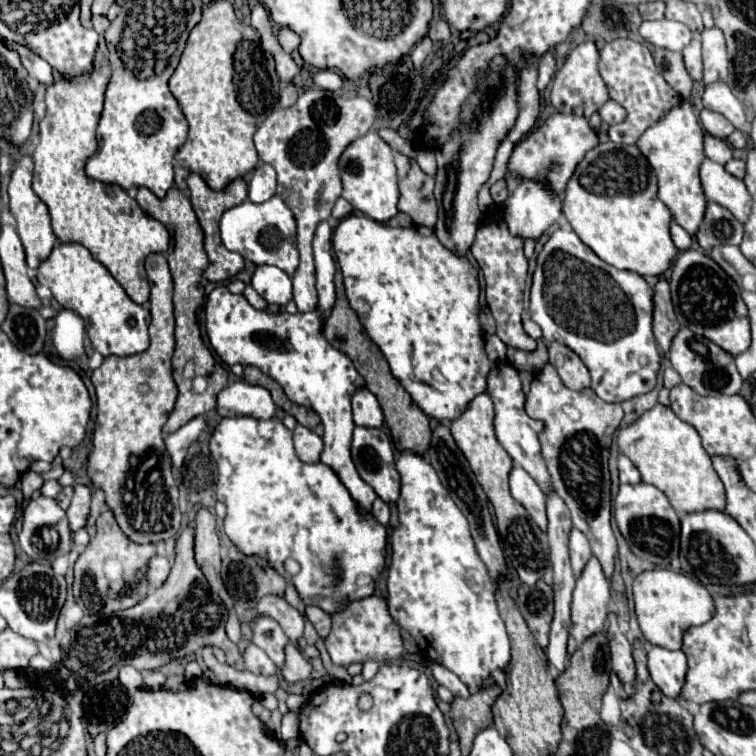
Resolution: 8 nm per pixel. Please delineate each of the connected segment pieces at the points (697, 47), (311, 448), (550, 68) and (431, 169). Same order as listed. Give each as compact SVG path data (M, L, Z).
M695 32L692 42L690 42L690 44L684 48L684 52L682 52L686 70L688 70L688 74L690 74L694 80L702 80L702 56L700 56L702 42L700 34L701 32Z
M298 424L292 432L292 438L294 438L296 456L302 462L312 464L312 462L320 460L320 454L322 454L322 438L320 436L316 436L312 430Z
M546 52L539 61L538 68L538 82L537 88L539 91L543 91L548 83L552 79L552 74L554 74L554 70L556 70L556 62L554 62L554 56L552 56L552 52Z
M420 150L418 158L416 158L420 170L428 176L436 176L436 158L434 158L434 150Z

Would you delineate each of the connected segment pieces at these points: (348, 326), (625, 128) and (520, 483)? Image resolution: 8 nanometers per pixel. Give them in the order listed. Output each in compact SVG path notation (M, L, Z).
M336 282L336 304L332 308L332 314L326 318L324 322L324 336L332 346L338 346L336 350L344 352L356 366L356 370L364 376L366 380L366 388L372 390L372 394L376 394L382 410L384 410L384 418L386 424L390 428L392 434L392 442L394 446L400 450L412 450L416 454L424 454L424 450L430 444L430 420L428 416L416 406L416 402L412 402L410 394L404 390L404 386L392 376L388 362L384 358L384 354L380 352L380 348L368 338L368 334L364 332L356 312L350 308L346 294L344 294L344 284Z
M612 40L600 50L600 76L608 86L608 96L626 108L626 120L608 128L608 138L616 144L636 144L640 134L676 104L676 92L656 70L652 52L636 40Z
M514 466L512 472L510 472L510 490L512 490L512 496L534 518L534 522L540 526L540 530L546 530L546 526L548 526L548 520L546 520L546 494L528 476L528 472L522 470L520 466Z

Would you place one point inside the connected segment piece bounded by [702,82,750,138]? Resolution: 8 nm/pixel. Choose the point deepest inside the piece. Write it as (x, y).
(717, 97)

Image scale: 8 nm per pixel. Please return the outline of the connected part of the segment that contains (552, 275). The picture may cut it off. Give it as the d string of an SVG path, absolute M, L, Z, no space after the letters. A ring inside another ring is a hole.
M558 228L556 232L552 232L552 236L548 238L548 242L544 244L542 252L538 254L538 260L536 260L536 270L534 270L534 276L532 276L532 288L530 288L530 318L542 328L542 334L544 334L544 340L546 342L562 342L566 344L568 348L572 348L580 360L586 364L588 372L590 372L590 388L606 402L624 402L624 400L630 400L638 394L644 394L648 390L654 388L656 384L656 372L660 368L660 352L658 352L658 346L656 346L656 338L652 334L652 288L644 282L642 276L634 274L634 272L628 272L628 270L618 270L610 264L606 264L604 260L600 260L572 230L562 230Z

